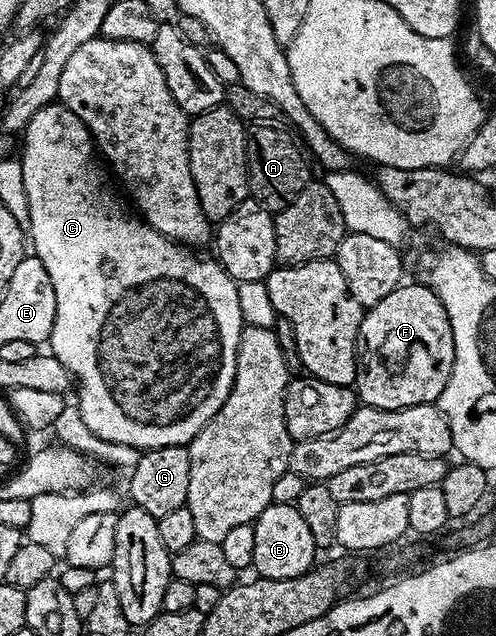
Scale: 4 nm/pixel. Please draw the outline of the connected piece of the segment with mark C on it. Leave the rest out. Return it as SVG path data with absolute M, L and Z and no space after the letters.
M58 103L56 106L37 110L30 124L23 129L21 139L23 139L21 161L31 219L29 238L35 243L34 255L38 256L45 270L49 270L49 278L53 281L53 290L57 294L57 314L51 331L49 352L71 371L72 377L77 381L77 392L79 388L77 405L81 418L97 438L107 439L111 443L121 443L123 446L190 445L192 436L198 434L215 417L217 410L221 410L225 398L229 398L229 390L235 381L237 346L241 342L241 334L245 327L239 301L239 284L219 265L218 260L210 255L198 256L195 253L198 251L192 250L188 245L176 244L167 236L160 236L157 230L147 227L146 220L136 218L134 215L131 217L119 205L114 190L103 181L103 172L95 165L97 149L94 140L89 138L84 124L81 124L76 116L72 116L71 111L63 104Z

